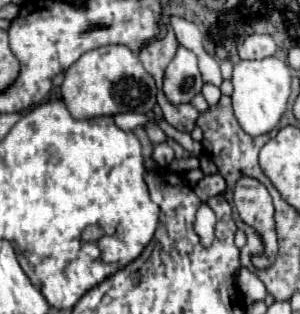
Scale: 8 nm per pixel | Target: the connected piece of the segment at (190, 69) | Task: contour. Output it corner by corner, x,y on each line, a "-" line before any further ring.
178,45
176,55
172,57
172,61
164,71
162,91
172,105
180,105
180,103
190,103
190,99
196,93
200,93
200,89
202,89
202,77
198,71
196,55

